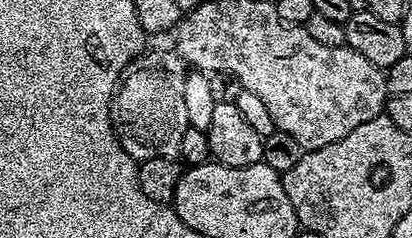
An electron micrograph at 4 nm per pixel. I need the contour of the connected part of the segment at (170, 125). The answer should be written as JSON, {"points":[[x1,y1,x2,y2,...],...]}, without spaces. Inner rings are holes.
{"points":[[147,52,130,61,124,71,118,77,118,85,114,88,114,98,110,101,110,122,114,128,114,134,124,147,126,154,136,163,148,159,160,159,161,157,178,157,180,138,184,131,190,128,188,123,188,111,184,107,184,83,186,73,180,66,165,65,156,54]]}

